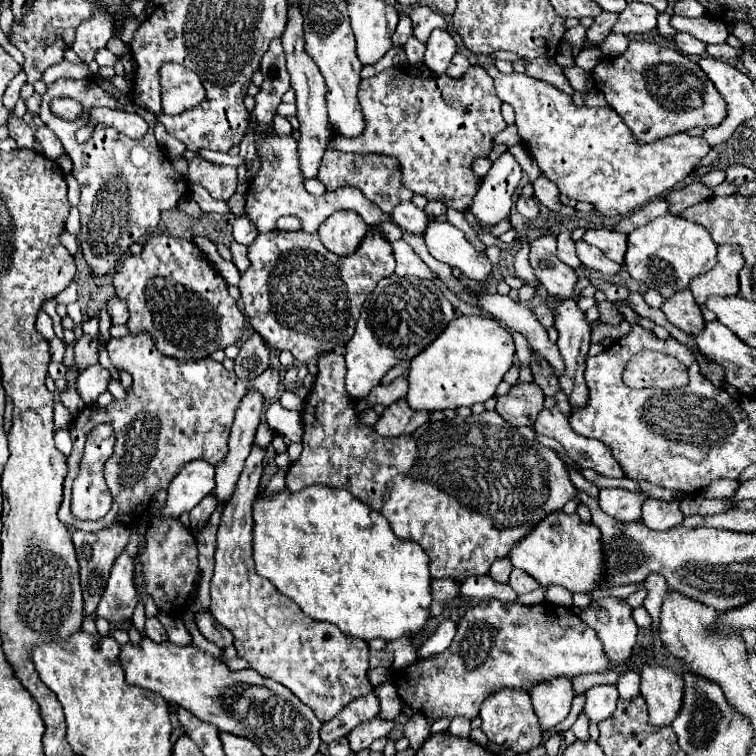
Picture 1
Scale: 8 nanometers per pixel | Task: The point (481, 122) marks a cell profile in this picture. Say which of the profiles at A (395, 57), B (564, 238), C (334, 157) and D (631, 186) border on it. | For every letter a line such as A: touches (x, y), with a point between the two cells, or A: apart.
A: touches (383, 71)
B: apart
C: touches (378, 153)
D: touches (493, 84)

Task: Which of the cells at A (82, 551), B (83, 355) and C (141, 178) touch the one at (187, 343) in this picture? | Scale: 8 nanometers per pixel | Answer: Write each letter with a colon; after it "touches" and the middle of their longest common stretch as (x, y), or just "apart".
A: apart
B: apart
C: touches (120, 264)

